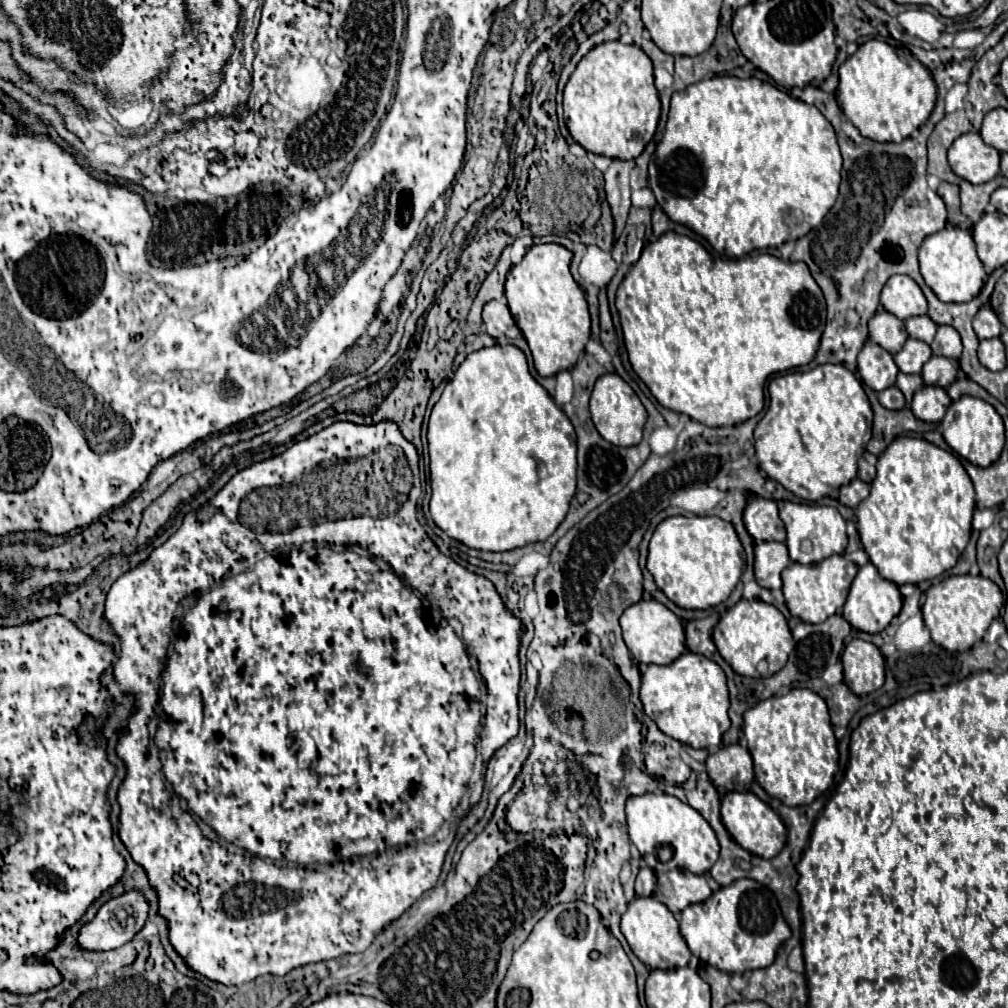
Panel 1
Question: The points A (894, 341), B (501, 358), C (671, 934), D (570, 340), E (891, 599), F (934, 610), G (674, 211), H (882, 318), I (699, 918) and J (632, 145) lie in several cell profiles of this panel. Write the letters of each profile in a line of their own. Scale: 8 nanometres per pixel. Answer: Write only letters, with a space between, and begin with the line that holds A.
A H
B
C
D
E
F
G
I
J

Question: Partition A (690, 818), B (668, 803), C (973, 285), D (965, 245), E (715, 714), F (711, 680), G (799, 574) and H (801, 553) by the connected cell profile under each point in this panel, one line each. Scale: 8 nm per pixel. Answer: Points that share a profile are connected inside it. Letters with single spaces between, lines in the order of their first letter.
A B
C D
E F
G
H

